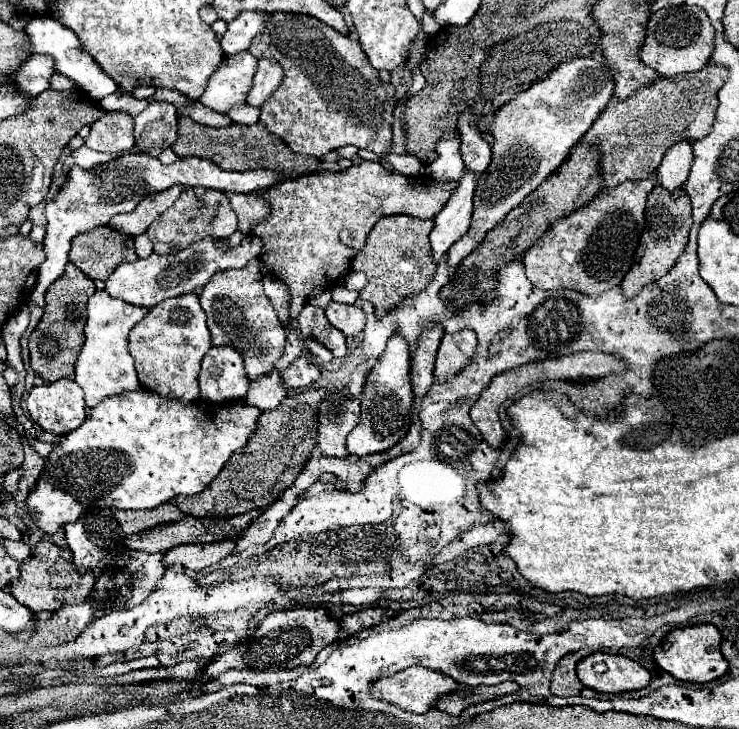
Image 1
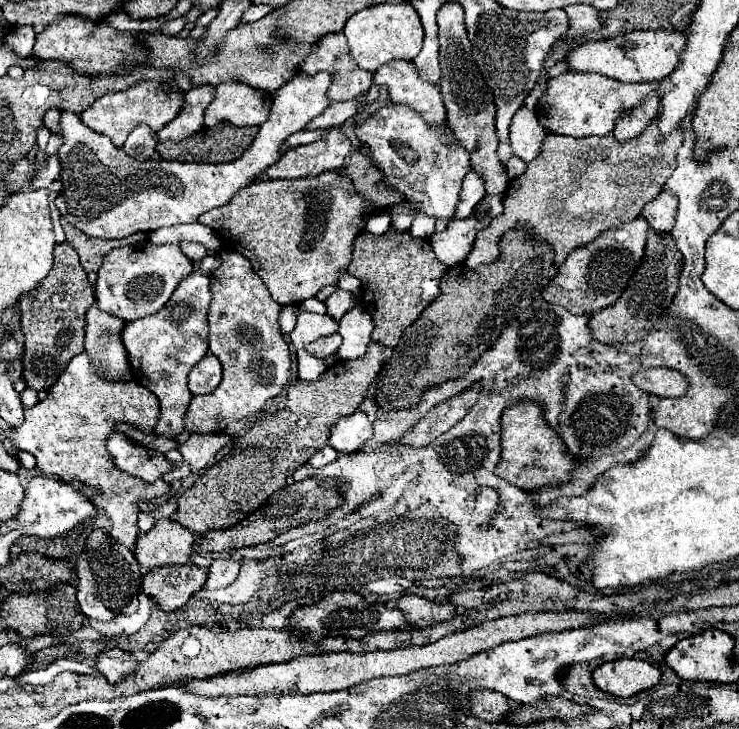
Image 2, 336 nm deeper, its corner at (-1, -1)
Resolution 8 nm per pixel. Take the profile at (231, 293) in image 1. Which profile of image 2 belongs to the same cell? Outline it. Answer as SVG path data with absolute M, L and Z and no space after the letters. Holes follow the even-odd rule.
M220 251L222 265L210 275L210 289L212 289L212 303L208 309L208 323L210 323L210 353L214 353L222 363L222 383L210 395L196 395L190 401L190 407L184 417L184 429L188 433L220 433L232 421L238 421L254 411L258 411L270 397L276 397L282 387L288 383L290 377L290 349L284 341L280 327L278 327L278 311L280 305L272 301L264 281L254 273L250 261L242 257L242 253L234 251Z

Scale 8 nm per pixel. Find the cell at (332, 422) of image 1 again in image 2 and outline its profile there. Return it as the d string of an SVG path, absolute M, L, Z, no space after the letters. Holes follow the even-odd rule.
M326 445L326 447L322 447L308 463L310 465L314 465L314 467L324 467L324 465L328 465L328 463L332 463L334 459L338 457L338 453L336 453L336 449L334 447L330 447L330 445Z

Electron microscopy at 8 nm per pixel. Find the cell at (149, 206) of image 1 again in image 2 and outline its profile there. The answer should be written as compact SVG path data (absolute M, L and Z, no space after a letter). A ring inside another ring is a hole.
M298 73L294 79L290 79L286 85L282 85L276 91L276 99L272 101L272 109L270 109L270 119L260 127L254 145L240 159L220 165L182 163L182 161L164 161L164 159L138 163L136 159L128 157L122 149L114 147L108 137L88 129L78 115L62 113L60 135L64 137L64 145L58 151L58 157L62 161L62 193L56 199L56 207L62 213L62 217L68 219L74 227L98 239L124 239L138 231L148 233L160 227L196 223L198 215L214 207L226 205L238 189L250 185L260 173L264 173L266 167L270 167L280 159L280 145L286 141L286 137L290 137L296 131L302 131L310 119L320 115L330 105L326 95L328 85L330 85L330 73L316 73L312 77L308 77L306 73Z

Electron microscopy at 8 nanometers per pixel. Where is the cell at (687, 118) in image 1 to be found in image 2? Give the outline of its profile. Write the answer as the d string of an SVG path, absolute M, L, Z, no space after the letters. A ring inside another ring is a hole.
M654 117L654 121L646 125L646 133L634 137L634 141L618 141L612 133L586 139L548 135L540 155L526 165L524 175L512 179L504 199L504 213L476 235L466 265L474 269L480 263L492 263L500 255L498 241L502 233L522 225L530 237L554 247L554 267L560 267L572 249L590 243L610 227L620 227L638 217L642 207L664 189L666 179L676 169L684 127L678 125L666 141L658 141L658 137L662 137L662 133L658 133L658 117Z

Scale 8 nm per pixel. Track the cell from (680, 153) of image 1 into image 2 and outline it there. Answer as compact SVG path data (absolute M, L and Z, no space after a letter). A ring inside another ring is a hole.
M660 191L660 195L656 195L650 203L644 205L642 215L646 217L646 221L654 231L670 233L674 227L676 209L678 209L678 197L674 197L674 193Z

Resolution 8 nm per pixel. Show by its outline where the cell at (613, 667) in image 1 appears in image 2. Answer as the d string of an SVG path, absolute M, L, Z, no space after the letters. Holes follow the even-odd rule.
M616 659L604 663L592 673L594 685L616 697L632 697L660 681L660 671L640 659Z

